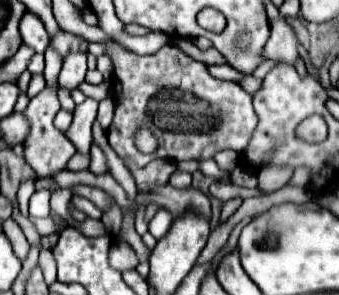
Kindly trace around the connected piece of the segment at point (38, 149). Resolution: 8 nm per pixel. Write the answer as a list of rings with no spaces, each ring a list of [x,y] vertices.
[[[46,86],[36,98],[32,98],[28,108],[24,110],[24,116],[30,120],[30,126],[32,126],[30,136],[24,142],[24,158],[36,170],[38,178],[50,178],[52,174],[66,170],[68,160],[76,154],[76,148],[70,144],[70,140],[66,140],[66,136],[62,136],[62,132],[56,130],[52,124],[58,110],[60,110],[58,88],[50,88],[50,86]]]

